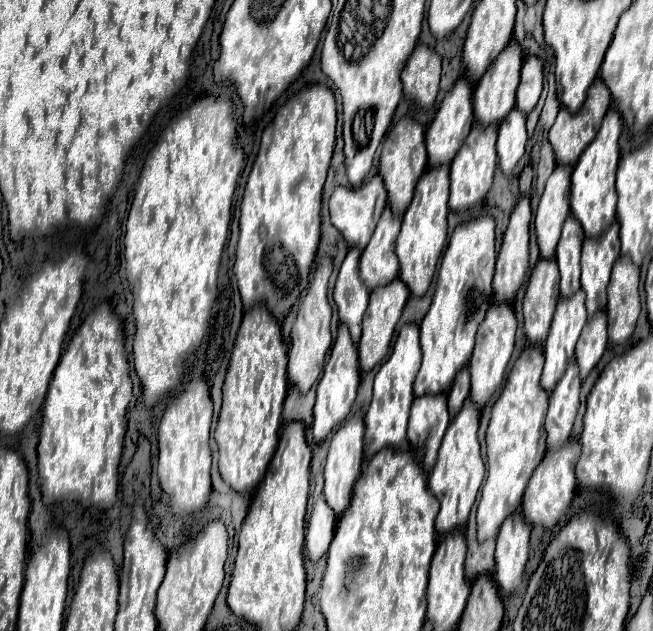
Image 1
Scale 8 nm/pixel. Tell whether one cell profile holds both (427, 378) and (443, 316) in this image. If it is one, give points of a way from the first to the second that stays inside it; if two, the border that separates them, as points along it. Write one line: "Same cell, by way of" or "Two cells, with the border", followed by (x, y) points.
Same cell, by way of (437, 357)

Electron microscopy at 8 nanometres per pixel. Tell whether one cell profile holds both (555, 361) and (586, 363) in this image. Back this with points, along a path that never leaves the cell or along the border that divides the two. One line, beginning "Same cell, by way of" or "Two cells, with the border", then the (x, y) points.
Two cells, with the border (575, 357), (575, 347), (578, 343), (580, 334), (583, 332), (584, 326), (586, 325), (588, 318)

